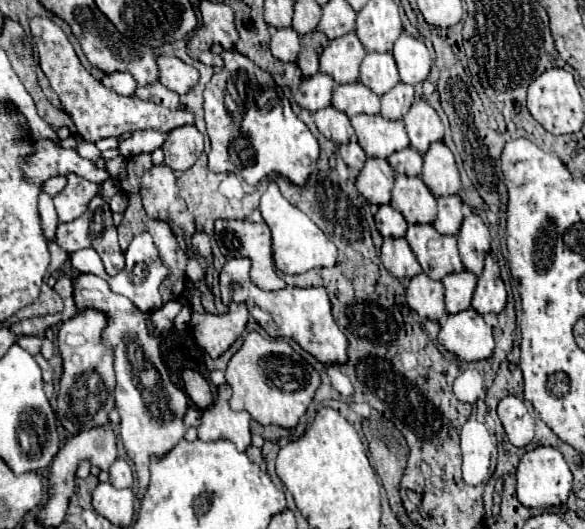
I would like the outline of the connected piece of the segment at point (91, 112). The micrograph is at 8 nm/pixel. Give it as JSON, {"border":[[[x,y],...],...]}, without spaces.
{"border":[[[35,17],[31,19],[31,35],[35,39],[37,51],[39,51],[39,65],[43,73],[47,75],[53,91],[59,95],[65,111],[71,115],[77,133],[89,141],[97,143],[107,137],[119,137],[127,131],[139,131],[139,129],[153,129],[159,133],[169,133],[177,127],[191,125],[193,113],[187,107],[179,109],[167,109],[153,101],[143,101],[135,95],[125,97],[111,89],[107,89],[101,81],[97,81],[79,61],[71,41],[63,33],[59,25],[55,25],[49,17]]]}

